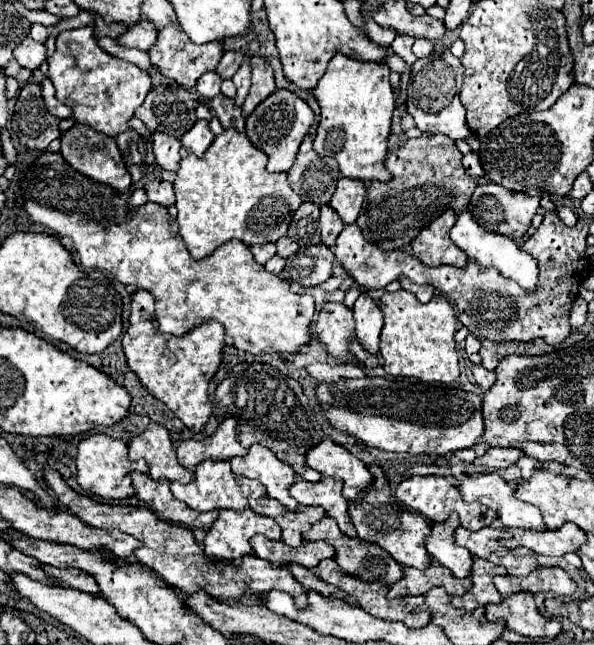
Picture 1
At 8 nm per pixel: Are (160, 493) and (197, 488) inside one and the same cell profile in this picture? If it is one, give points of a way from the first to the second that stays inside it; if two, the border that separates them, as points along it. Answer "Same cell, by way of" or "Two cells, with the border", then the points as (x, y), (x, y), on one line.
Two cells, with the border (171, 482), (170, 489), (172, 495), (176, 499), (188, 504), (188, 507), (191, 507), (194, 511), (203, 513), (217, 510)

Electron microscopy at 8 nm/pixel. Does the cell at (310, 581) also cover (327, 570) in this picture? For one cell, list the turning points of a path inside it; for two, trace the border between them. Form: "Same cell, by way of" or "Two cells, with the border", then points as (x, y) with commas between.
Two cells, with the border (311, 568), (316, 577), (319, 577), (320, 579), (322, 579), (322, 581), (325, 581), (326, 583), (339, 587), (341, 589), (341, 592)

